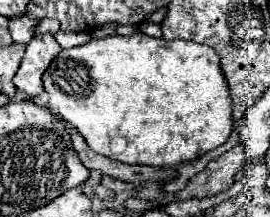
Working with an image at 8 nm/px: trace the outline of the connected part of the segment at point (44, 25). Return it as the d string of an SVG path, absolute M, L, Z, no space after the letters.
M44 18L39 20L38 28L35 30L35 34L38 33L50 33L55 35L60 30L60 22L56 19Z

